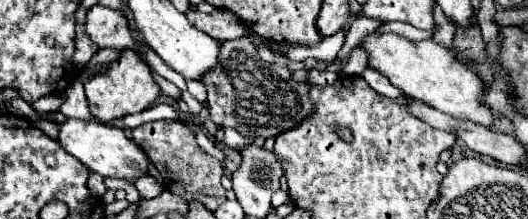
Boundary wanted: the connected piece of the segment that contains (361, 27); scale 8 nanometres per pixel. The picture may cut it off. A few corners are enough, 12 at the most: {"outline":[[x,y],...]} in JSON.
{"outline":[[366,16],[350,26],[338,60],[346,62],[356,44],[368,32],[374,32],[380,22]]}

